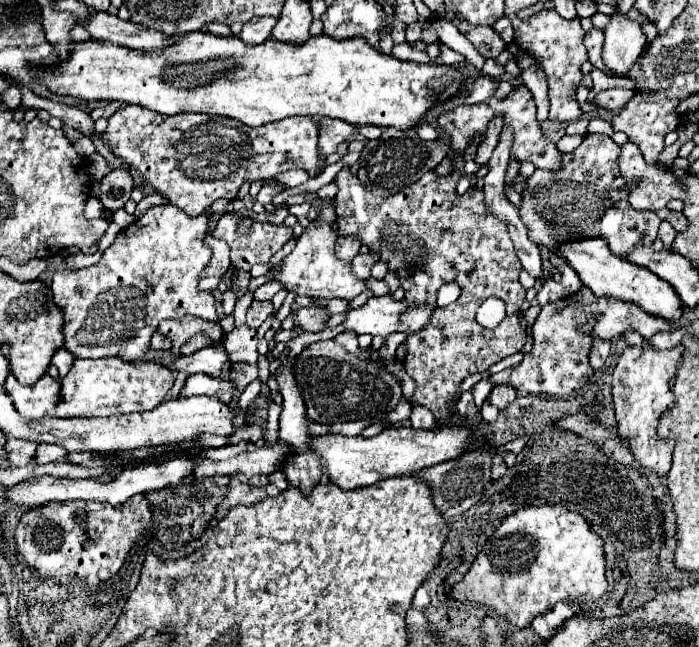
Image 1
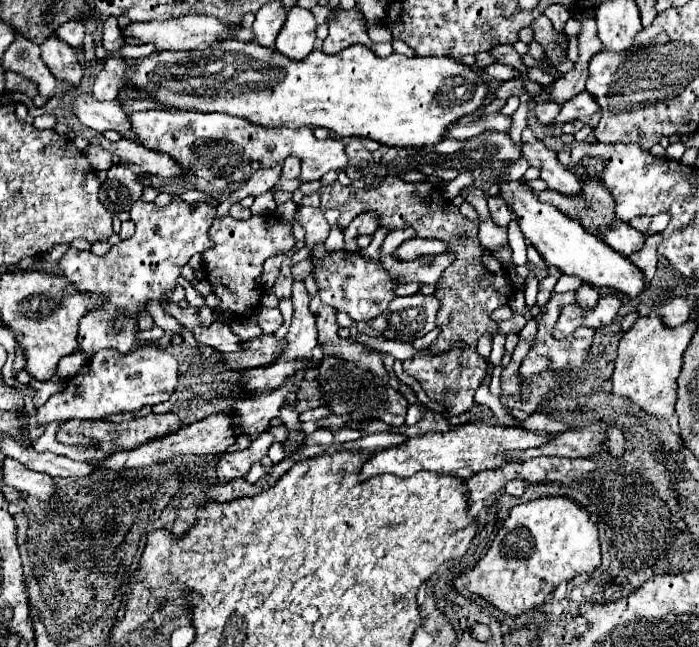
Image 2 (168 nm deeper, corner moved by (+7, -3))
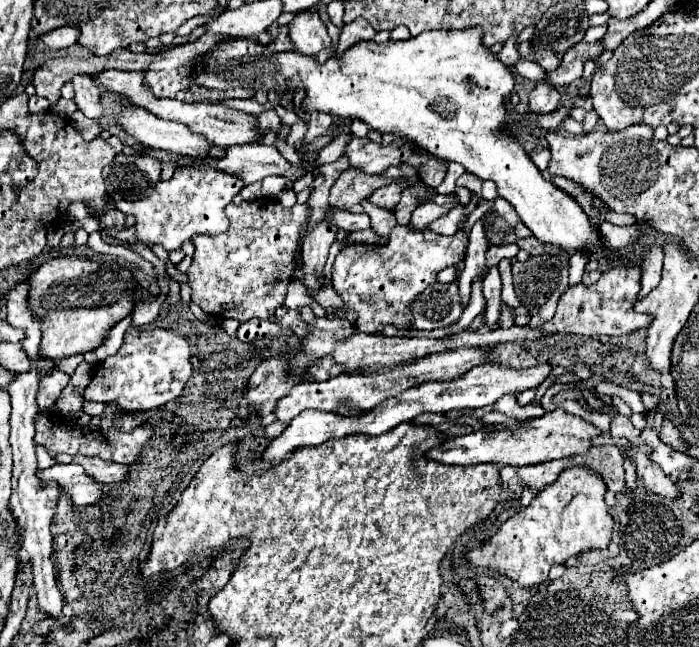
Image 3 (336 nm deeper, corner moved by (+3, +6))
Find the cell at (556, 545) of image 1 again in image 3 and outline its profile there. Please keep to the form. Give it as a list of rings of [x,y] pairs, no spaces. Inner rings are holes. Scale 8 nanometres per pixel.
[[[572,466],[560,472],[558,480],[540,490],[530,506],[520,508],[488,540],[472,546],[466,558],[516,580],[522,586],[536,586],[548,580],[554,564],[564,564],[570,556],[592,548],[608,546],[612,538],[612,516],[606,504],[606,484],[588,466]]]

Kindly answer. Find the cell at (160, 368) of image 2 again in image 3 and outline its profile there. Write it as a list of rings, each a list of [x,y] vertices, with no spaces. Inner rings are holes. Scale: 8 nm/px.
[[[158,326],[128,328],[122,354],[110,356],[98,366],[90,386],[84,392],[84,398],[96,402],[116,402],[130,412],[150,410],[176,400],[190,374],[190,344],[182,336]]]

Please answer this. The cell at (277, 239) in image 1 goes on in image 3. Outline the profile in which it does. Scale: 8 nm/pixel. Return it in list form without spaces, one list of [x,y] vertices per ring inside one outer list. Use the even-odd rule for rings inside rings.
[[[258,198],[228,204],[226,216],[230,218],[228,232],[218,236],[198,234],[192,238],[196,252],[186,272],[192,286],[192,302],[218,318],[236,318],[240,322],[252,318],[268,320],[284,304],[286,288],[292,282],[298,232],[308,216],[306,206],[284,208],[274,198]]]

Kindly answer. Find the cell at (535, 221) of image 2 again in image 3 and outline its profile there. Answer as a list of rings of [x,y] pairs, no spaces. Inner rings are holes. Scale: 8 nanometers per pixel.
[[[480,26],[452,32],[432,30],[404,42],[360,42],[346,50],[342,58],[330,58],[322,66],[312,56],[302,56],[298,52],[278,54],[270,46],[260,46],[248,38],[232,38],[228,42],[222,42],[208,56],[216,58],[216,66],[212,66],[208,74],[200,74],[200,82],[204,82],[204,86],[208,88],[228,90],[240,86],[256,90],[260,86],[266,86],[268,90],[278,88],[280,96],[304,88],[306,112],[328,112],[342,120],[360,118],[374,130],[402,136],[404,140],[418,144],[420,148],[442,160],[462,164],[466,172],[478,176],[480,180],[492,180],[498,188],[498,196],[502,196],[514,206],[520,220],[534,232],[534,236],[540,242],[556,244],[570,252],[578,248],[584,252],[598,252],[602,248],[598,230],[590,224],[580,204],[566,192],[556,188],[548,178],[544,178],[544,174],[534,166],[534,162],[526,154],[524,146],[508,132],[508,112],[504,102],[514,88],[514,74],[510,66],[502,64],[498,56],[482,44]]]

